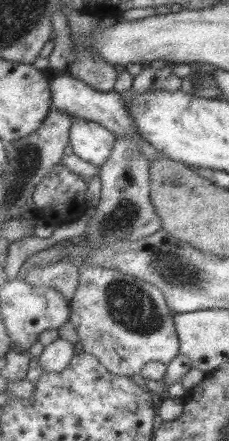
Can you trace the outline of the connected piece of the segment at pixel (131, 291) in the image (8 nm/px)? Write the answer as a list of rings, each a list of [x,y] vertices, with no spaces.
[[[71,258],[78,270],[78,285],[69,302],[68,321],[76,330],[82,350],[94,356],[112,375],[135,376],[145,363],[159,361],[167,364],[178,353],[178,338],[175,336],[173,313],[167,308],[161,291],[130,274],[108,268],[93,268],[80,262],[80,258]]]

